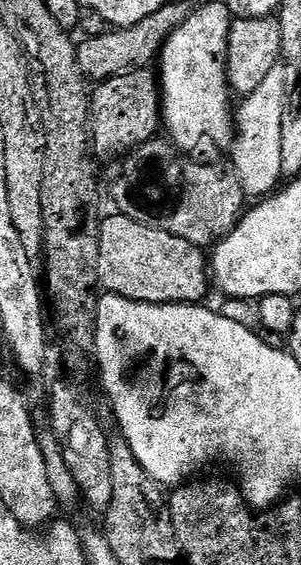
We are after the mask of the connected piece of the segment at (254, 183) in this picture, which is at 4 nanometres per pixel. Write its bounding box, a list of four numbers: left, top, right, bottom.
[232,63,284,199]

